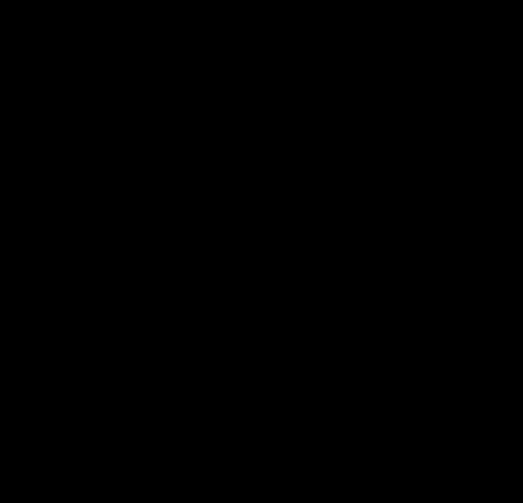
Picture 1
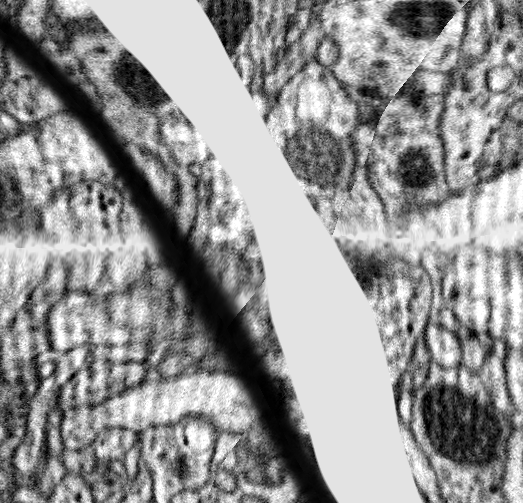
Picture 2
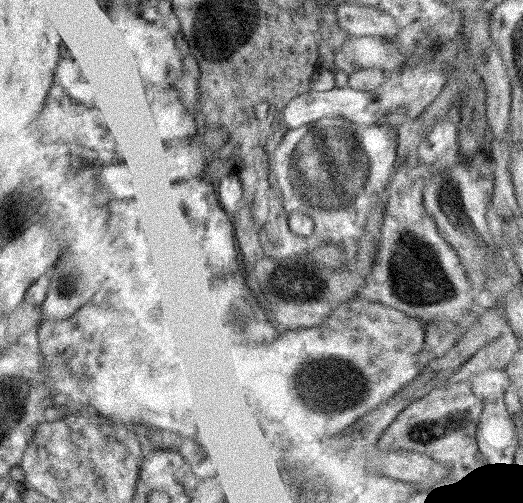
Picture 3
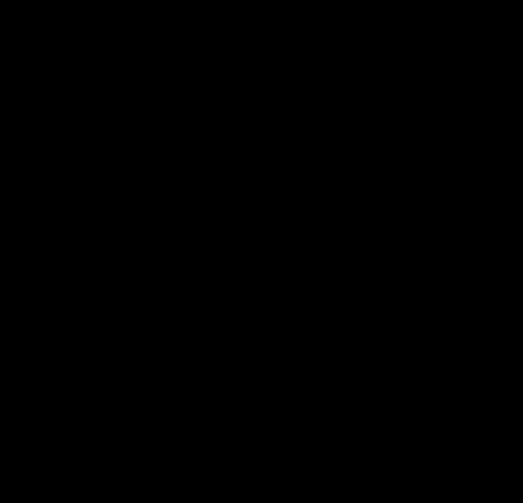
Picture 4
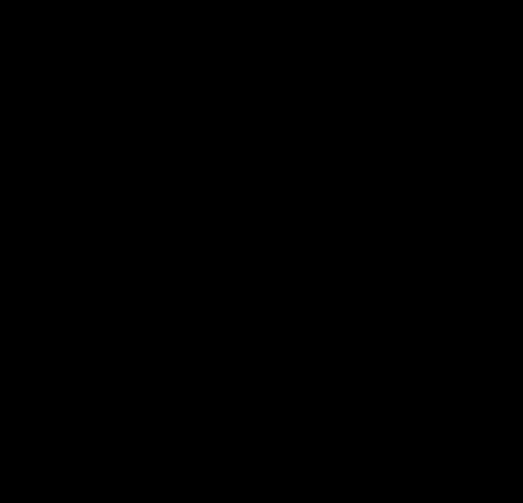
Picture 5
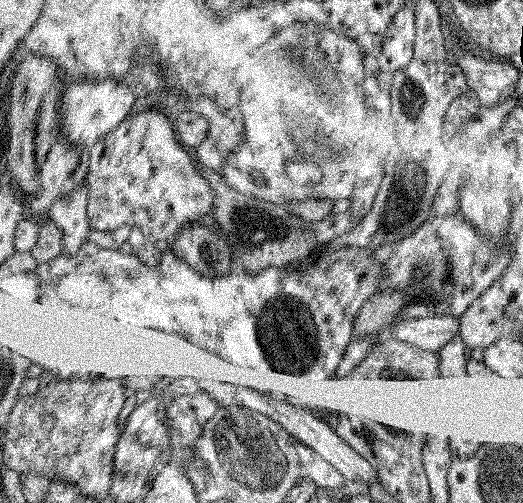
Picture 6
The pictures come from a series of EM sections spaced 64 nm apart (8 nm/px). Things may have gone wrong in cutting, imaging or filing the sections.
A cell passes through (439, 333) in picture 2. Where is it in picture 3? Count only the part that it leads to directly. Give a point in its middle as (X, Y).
(491, 385)

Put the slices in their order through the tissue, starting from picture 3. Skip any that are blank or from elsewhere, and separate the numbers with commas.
3, 6, 2

